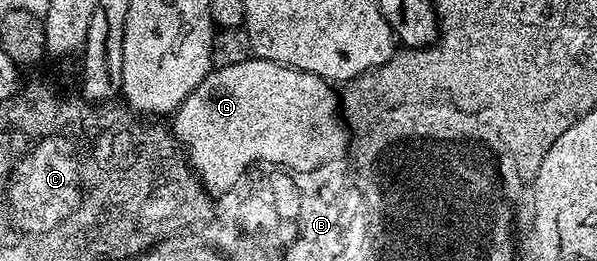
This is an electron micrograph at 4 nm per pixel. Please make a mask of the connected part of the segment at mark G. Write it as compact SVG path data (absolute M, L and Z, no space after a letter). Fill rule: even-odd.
M250 58L238 64L222 64L210 70L172 113L171 131L206 192L221 192L225 184L233 184L233 176L241 172L241 164L249 164L257 156L281 160L281 164L293 164L293 168L313 168L325 156L337 156L341 144L349 142L339 96L336 91L333 93L333 88L330 81L274 60Z

